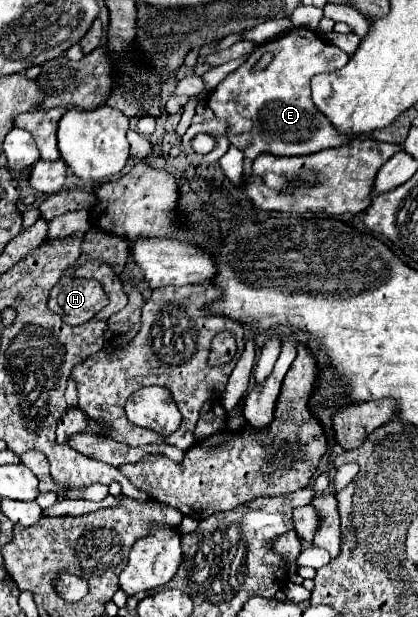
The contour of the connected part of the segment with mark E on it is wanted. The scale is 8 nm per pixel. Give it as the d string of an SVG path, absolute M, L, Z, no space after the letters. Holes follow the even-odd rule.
M299 27L289 31L287 35L269 41L261 47L257 47L247 61L235 69L233 73L229 73L217 87L215 91L207 97L207 107L215 113L217 119L227 121L227 137L229 143L235 145L237 149L241 149L245 153L247 159L255 159L259 153L271 153L271 155L311 155L329 147L341 147L347 145L353 137L353 133L345 135L339 133L325 117L323 113L319 113L319 109L315 109L313 101L311 101L311 77L317 73L333 73L339 71L341 67L345 67L349 61L349 55L345 51L341 51L339 47L323 41L315 31ZM271 51L273 53L273 61L259 73L251 73L251 67L255 65L255 61L265 53Z

